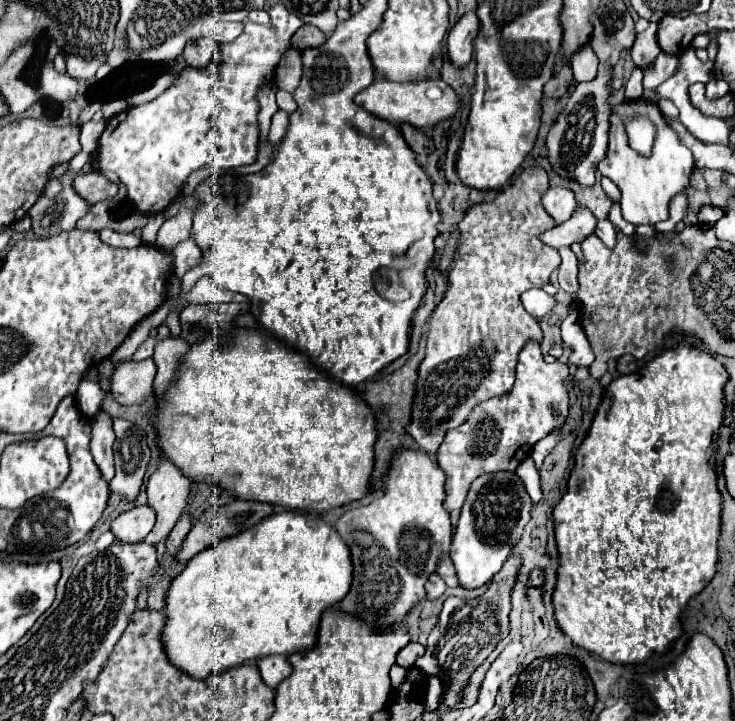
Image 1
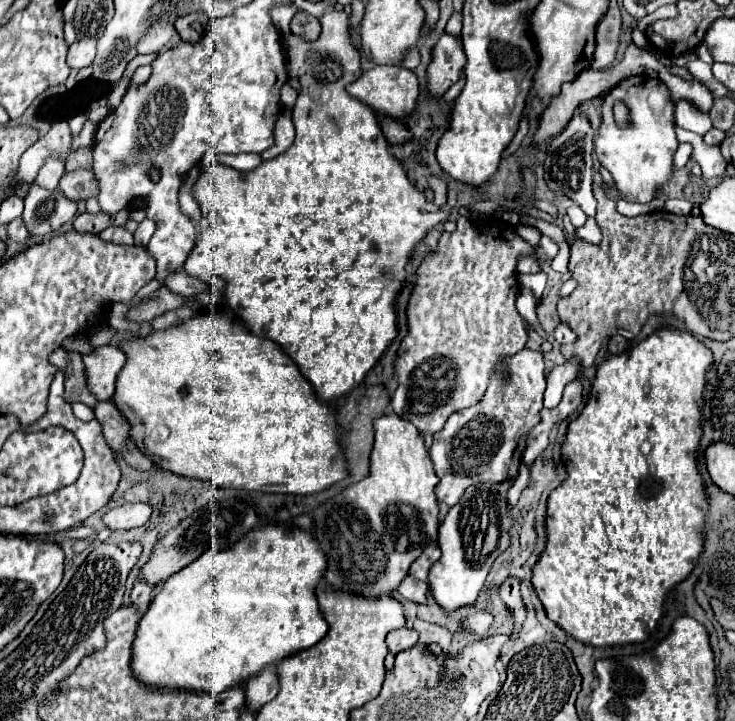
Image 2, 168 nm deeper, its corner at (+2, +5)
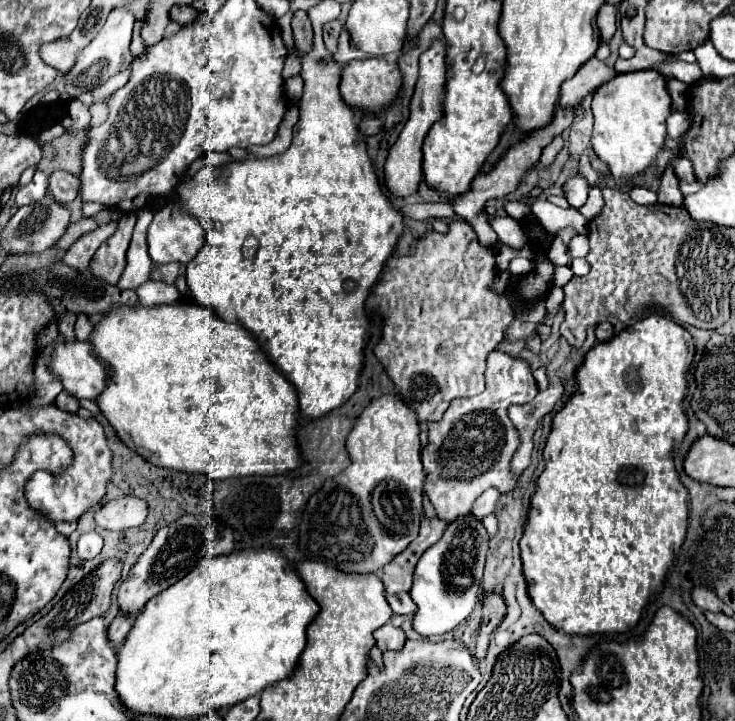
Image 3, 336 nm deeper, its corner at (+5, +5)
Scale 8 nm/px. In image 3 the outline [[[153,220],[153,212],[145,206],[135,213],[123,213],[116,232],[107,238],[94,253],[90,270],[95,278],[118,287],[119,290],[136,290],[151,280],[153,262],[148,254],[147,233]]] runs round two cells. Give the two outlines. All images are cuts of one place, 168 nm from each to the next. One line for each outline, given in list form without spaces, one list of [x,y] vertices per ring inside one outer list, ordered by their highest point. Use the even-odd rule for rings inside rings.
[[[145,206],[136,213],[137,219],[132,231],[126,254],[126,266],[116,283],[119,290],[136,290],[151,280],[153,262],[148,254],[147,233],[153,220],[153,212]]]
[[[123,213],[117,222],[116,232],[96,249],[90,263],[95,278],[116,286],[126,266],[126,254],[136,219],[135,213]]]

